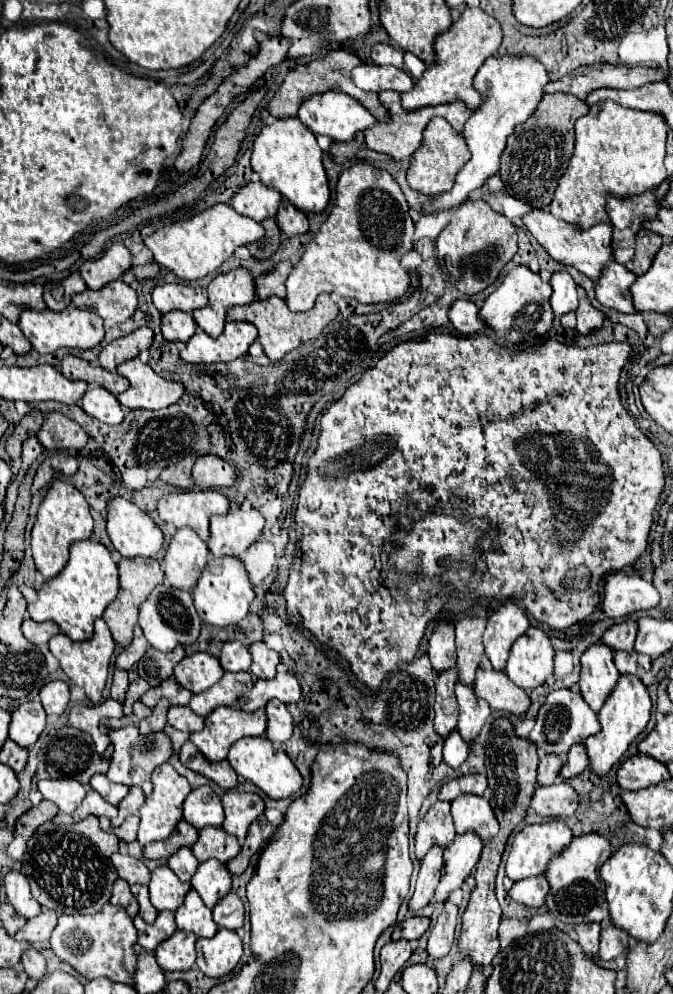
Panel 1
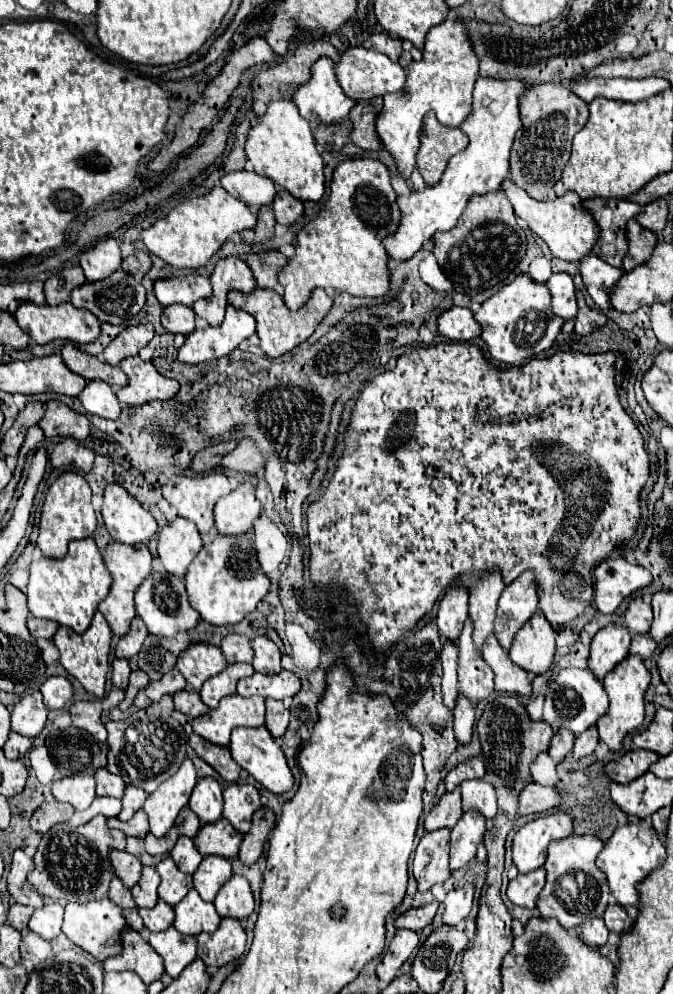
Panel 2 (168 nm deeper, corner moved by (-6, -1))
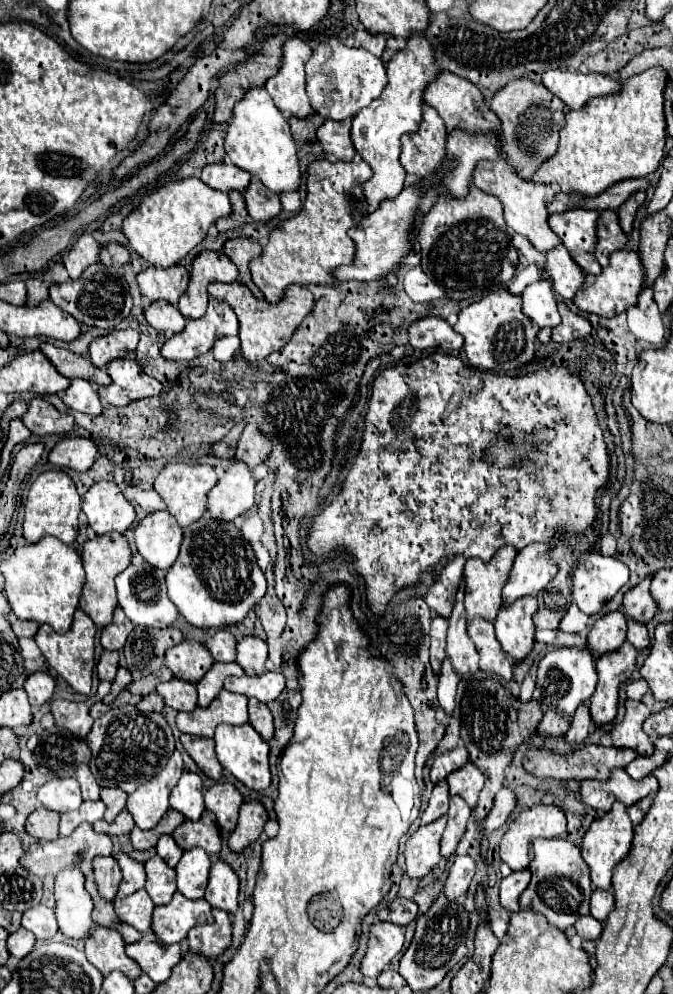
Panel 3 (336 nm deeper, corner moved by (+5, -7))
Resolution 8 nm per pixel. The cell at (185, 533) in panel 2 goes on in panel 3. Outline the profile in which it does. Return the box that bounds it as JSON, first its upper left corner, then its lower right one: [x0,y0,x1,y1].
[135,509,181,571]

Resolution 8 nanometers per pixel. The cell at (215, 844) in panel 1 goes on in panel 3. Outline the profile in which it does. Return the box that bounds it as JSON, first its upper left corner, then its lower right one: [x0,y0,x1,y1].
[173,811,221,857]

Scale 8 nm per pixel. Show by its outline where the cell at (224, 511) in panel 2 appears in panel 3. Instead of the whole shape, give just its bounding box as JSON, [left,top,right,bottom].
[207,461,255,521]

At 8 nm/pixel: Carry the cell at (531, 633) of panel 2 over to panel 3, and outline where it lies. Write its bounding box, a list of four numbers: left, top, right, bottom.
[495,597,537,661]

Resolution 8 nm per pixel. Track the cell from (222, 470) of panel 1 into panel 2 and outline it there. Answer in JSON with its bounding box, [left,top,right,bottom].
[222,439,264,475]

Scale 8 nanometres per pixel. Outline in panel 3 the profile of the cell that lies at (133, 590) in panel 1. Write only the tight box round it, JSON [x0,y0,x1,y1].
[79,533,131,627]

